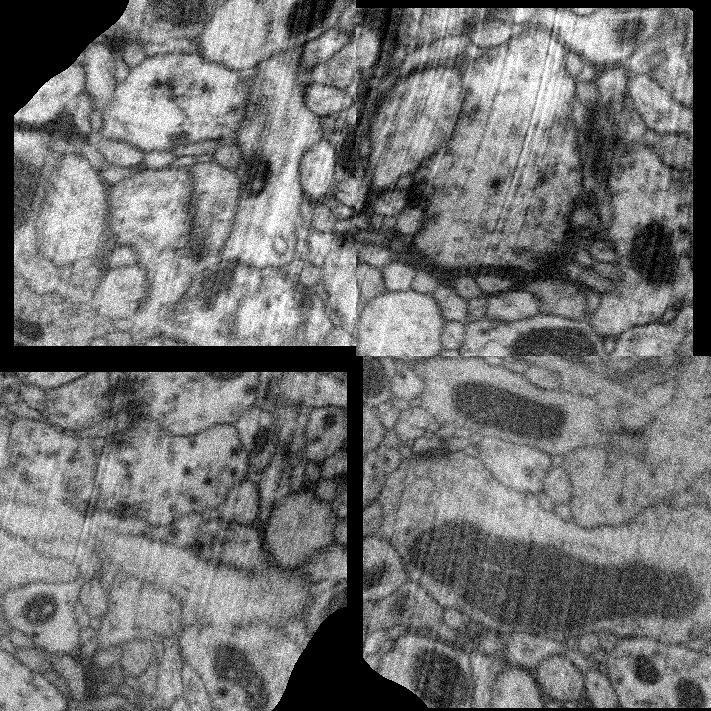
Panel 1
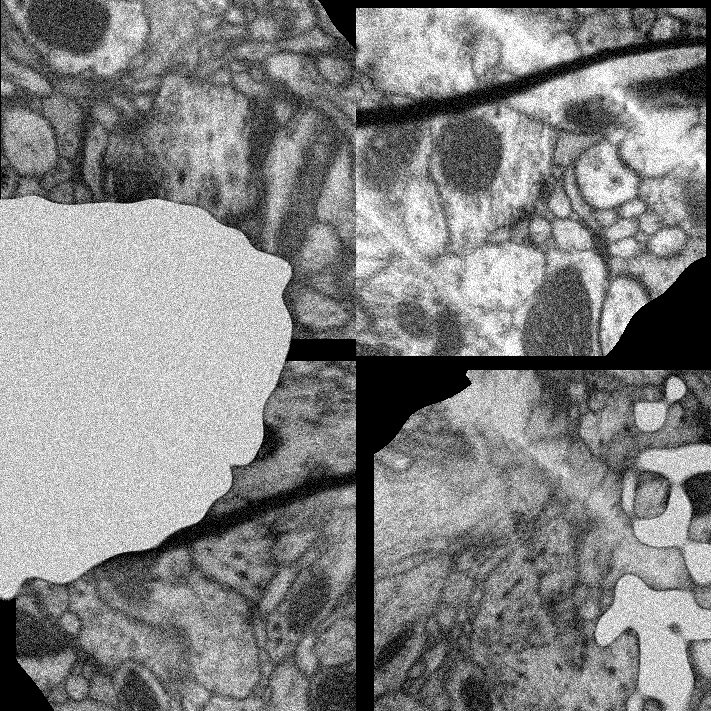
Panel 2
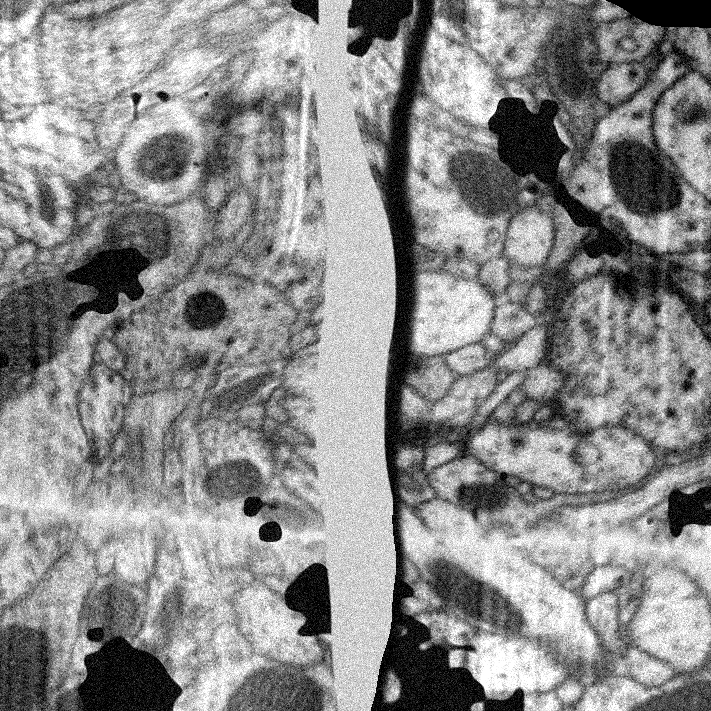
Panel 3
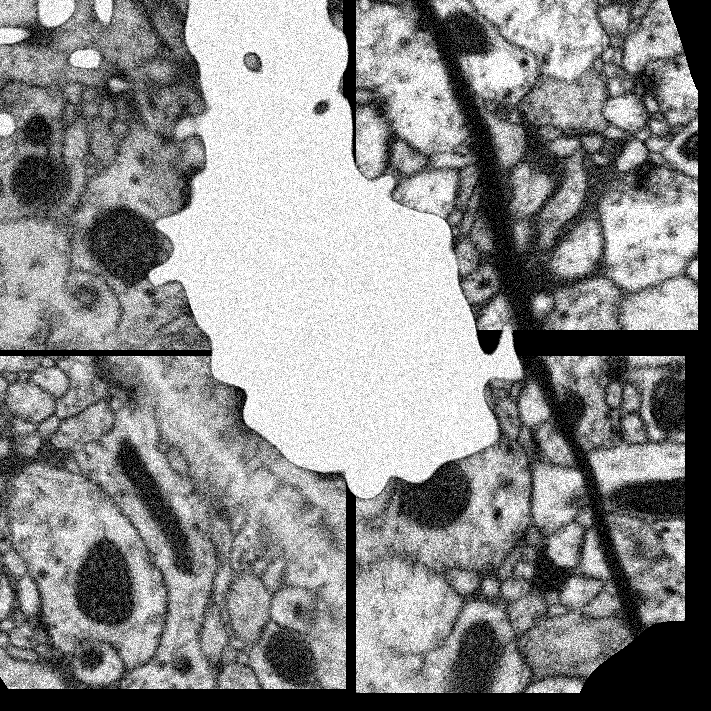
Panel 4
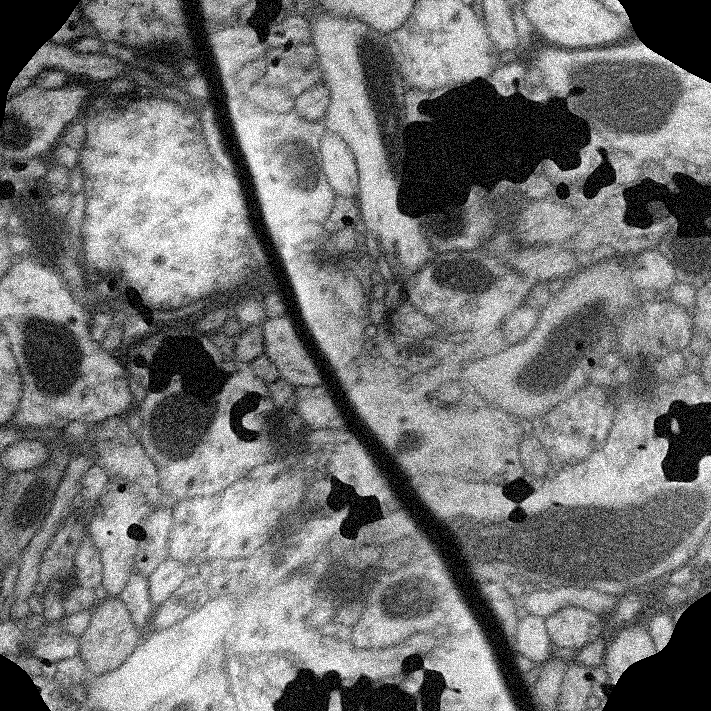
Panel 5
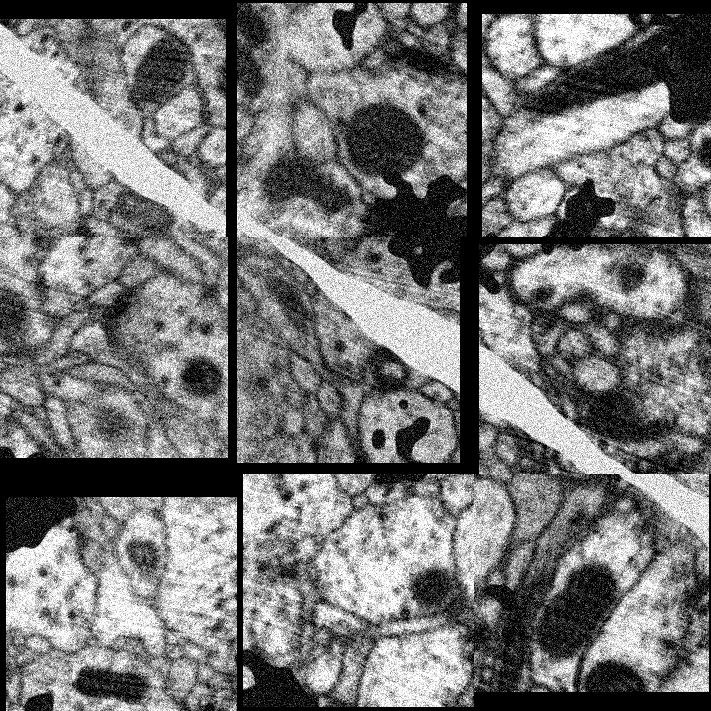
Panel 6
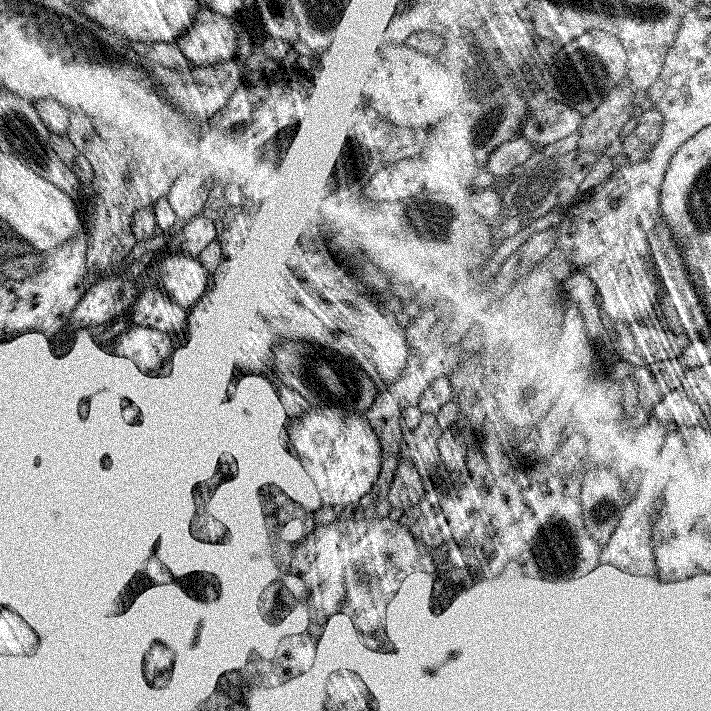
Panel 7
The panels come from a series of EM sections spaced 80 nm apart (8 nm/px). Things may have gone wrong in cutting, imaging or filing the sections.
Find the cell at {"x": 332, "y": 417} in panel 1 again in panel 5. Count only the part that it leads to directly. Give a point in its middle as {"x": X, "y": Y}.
{"x": 88, "y": 568}

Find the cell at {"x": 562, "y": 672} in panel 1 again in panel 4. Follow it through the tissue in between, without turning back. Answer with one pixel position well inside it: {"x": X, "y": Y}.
{"x": 25, "y": 400}

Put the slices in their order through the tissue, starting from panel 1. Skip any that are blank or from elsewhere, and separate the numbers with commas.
1, 5, 3, 2, 6, 7, 4

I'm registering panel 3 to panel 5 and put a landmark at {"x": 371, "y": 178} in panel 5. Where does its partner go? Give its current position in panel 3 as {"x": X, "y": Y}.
{"x": 406, "y": 525}

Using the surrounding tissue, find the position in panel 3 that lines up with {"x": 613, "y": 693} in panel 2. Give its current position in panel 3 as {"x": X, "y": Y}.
{"x": 299, "y": 274}

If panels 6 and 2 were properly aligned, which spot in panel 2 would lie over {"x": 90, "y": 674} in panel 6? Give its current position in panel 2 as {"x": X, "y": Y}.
{"x": 383, "y": 672}

